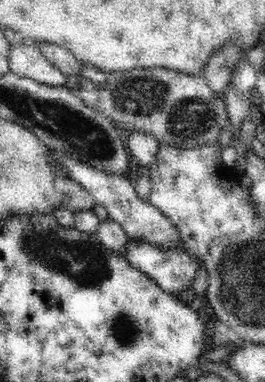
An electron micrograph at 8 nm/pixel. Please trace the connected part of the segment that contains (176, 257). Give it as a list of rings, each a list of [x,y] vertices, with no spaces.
[[[129,238],[125,258],[149,275],[163,291],[173,294],[191,288],[195,274],[202,269],[188,250],[164,251],[143,239]]]

